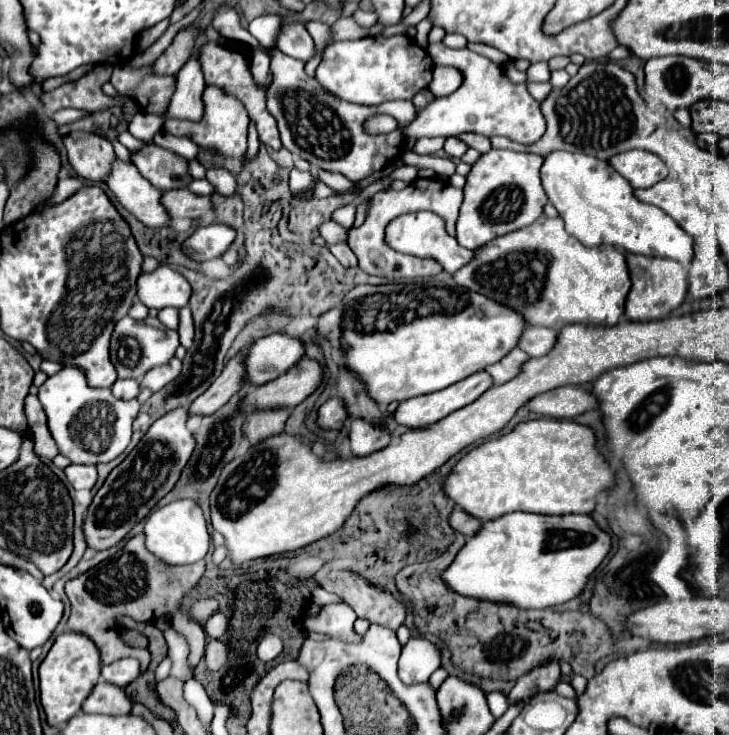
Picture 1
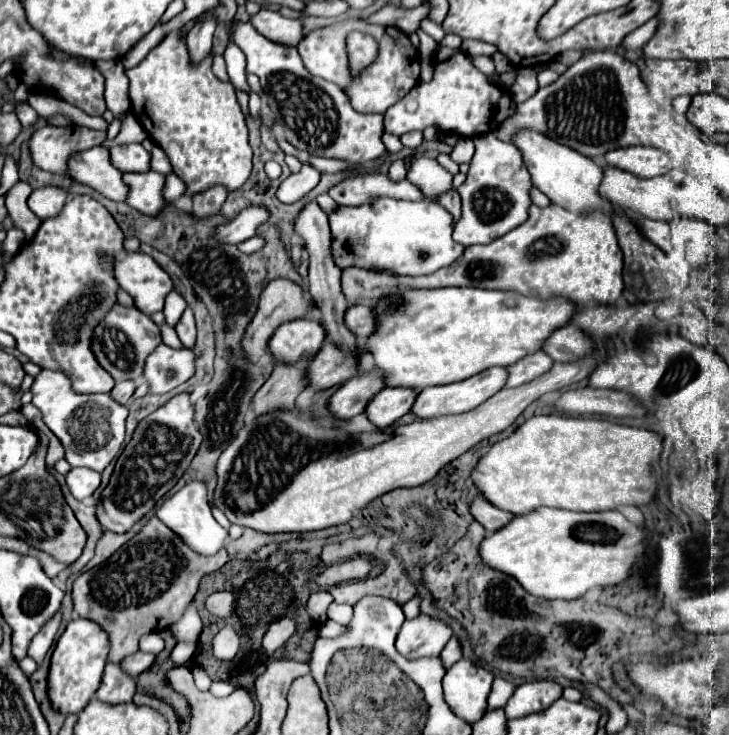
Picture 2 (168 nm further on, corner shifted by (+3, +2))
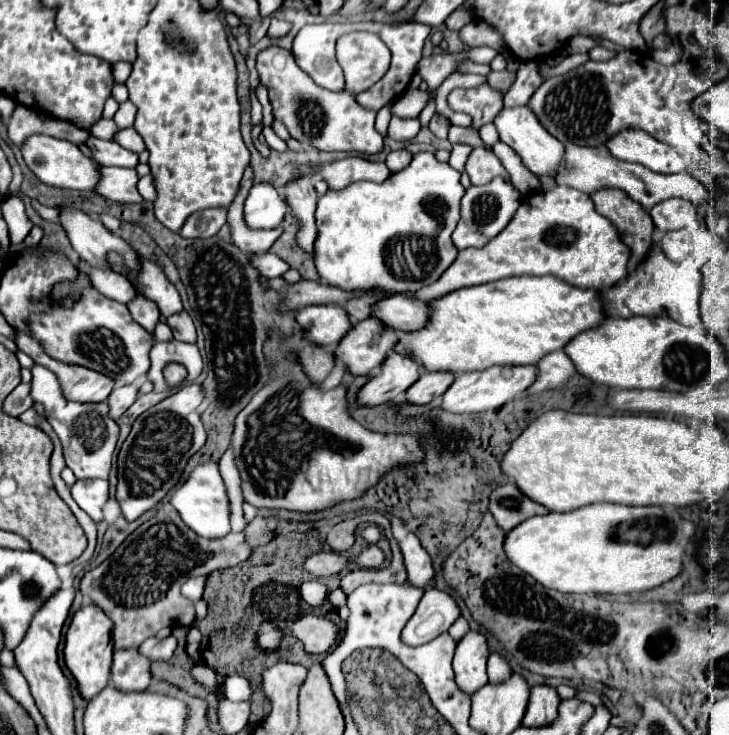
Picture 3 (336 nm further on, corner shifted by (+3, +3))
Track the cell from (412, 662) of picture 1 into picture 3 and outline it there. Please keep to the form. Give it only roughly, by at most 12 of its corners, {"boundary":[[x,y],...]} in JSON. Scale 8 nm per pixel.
{"boundary":[[440,590],[424,592],[402,630],[402,642],[422,646],[448,632],[460,610]]}

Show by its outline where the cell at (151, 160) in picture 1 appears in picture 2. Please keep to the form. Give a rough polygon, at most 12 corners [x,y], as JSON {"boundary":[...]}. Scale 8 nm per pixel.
{"boundary":[[140,143],[110,147],[120,171],[148,171],[150,153]]}

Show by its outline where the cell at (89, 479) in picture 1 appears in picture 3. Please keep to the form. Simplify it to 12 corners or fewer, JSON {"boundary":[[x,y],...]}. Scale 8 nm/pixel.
{"boundary":[[76,480],[72,498],[94,520],[108,500],[106,480]]}

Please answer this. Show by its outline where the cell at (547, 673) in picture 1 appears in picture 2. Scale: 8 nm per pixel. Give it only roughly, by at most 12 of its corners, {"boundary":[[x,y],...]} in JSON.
{"boundary":[[554,681],[520,685],[504,711],[508,719],[548,709],[562,697]]}

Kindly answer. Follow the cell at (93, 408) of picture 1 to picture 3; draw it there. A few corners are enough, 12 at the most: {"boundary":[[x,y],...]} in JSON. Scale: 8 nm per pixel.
{"boundary":[[32,368],[34,402],[64,446],[76,478],[108,478],[120,434],[108,404],[62,396]]}

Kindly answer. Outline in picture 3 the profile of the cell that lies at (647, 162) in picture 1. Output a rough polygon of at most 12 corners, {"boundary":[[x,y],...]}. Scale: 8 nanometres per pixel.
{"boundary":[[624,130],[606,146],[618,160],[652,172],[686,168],[668,144]]}

